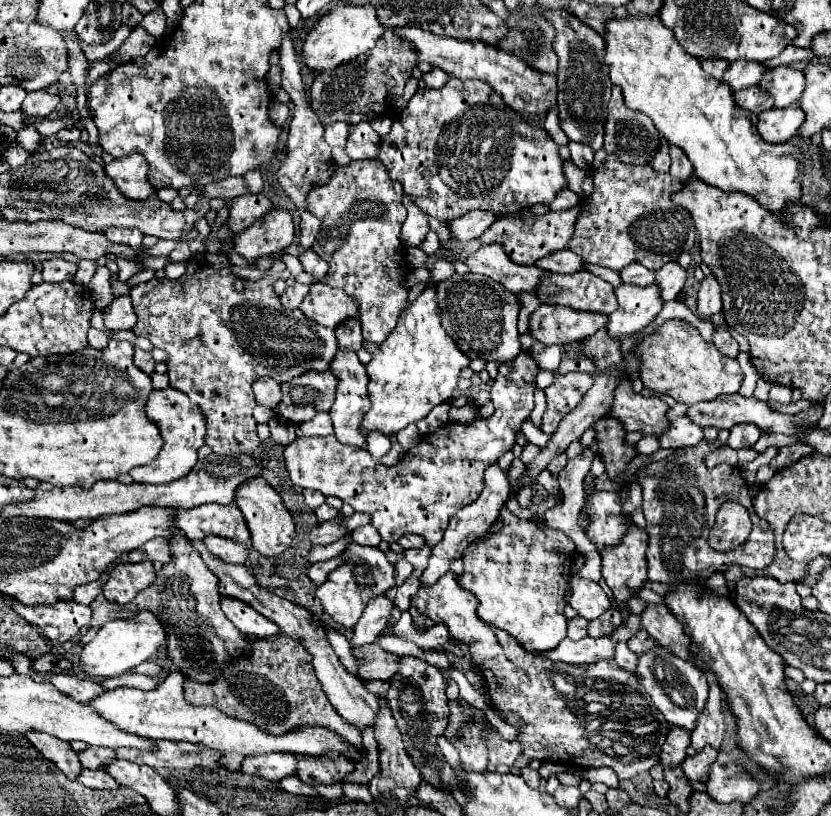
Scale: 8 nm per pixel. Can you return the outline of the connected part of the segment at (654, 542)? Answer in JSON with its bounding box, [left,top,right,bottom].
[637,439,775,585]

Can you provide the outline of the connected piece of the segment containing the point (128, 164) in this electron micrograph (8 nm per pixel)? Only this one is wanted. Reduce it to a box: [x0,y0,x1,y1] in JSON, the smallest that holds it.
[105,153,155,199]

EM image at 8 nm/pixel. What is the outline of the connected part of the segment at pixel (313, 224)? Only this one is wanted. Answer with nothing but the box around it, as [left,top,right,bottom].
[299,211,321,249]

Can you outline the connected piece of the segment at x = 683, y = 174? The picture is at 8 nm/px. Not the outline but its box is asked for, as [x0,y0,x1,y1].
[669,145,693,181]

